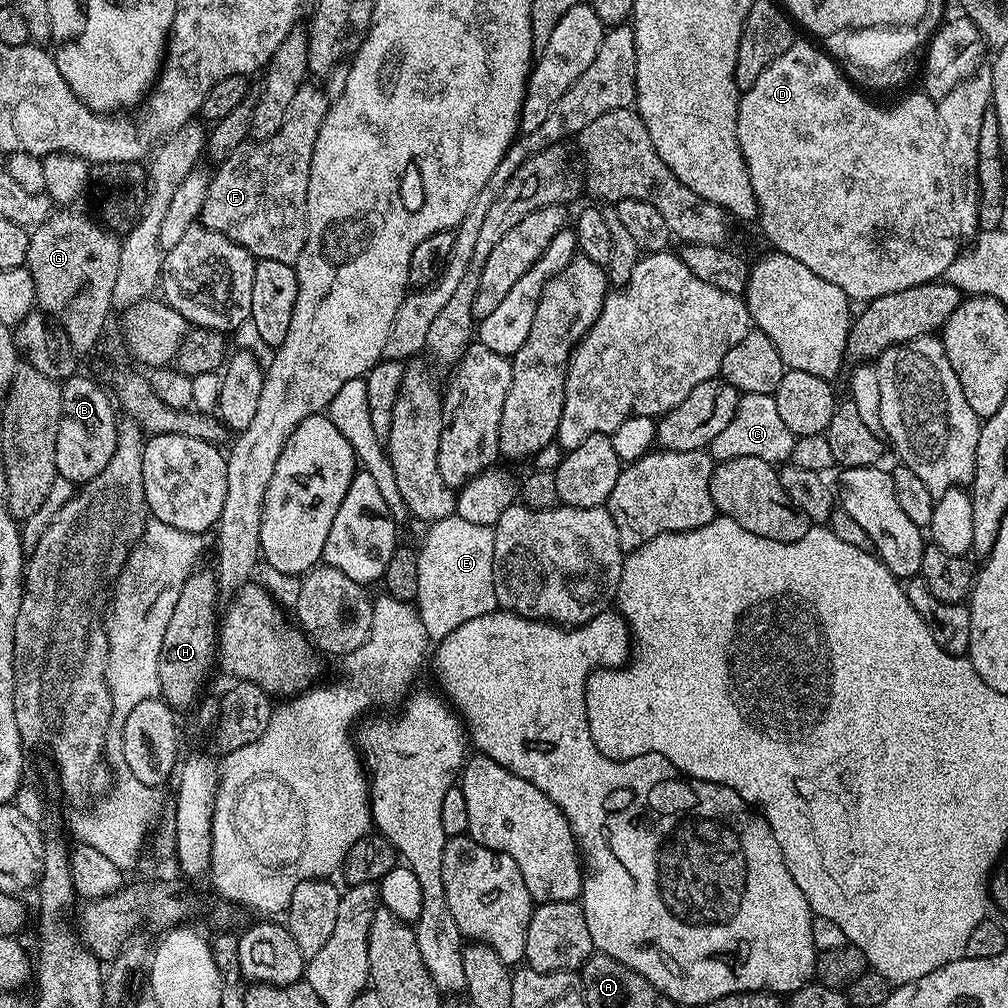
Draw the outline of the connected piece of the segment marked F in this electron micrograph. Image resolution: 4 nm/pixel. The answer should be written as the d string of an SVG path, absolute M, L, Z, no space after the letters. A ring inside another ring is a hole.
M302 86L290 101L282 126L270 138L245 142L238 146L230 158L222 162L211 173L206 202L200 211L199 223L203 227L221 232L235 244L241 244L257 260L273 260L295 265L302 254L302 246L308 233L308 211L306 194L310 186L310 162L314 154L314 138L328 113L330 96L320 88Z

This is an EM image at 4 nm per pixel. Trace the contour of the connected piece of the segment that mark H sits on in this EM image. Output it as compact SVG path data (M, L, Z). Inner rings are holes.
M197 567L186 578L178 602L175 602L174 614L167 623L165 638L162 640L161 660L158 662L160 696L174 710L188 708L201 699L200 687L204 684L204 674L208 670L211 656L213 659L218 638L216 573L211 567L204 567Z

